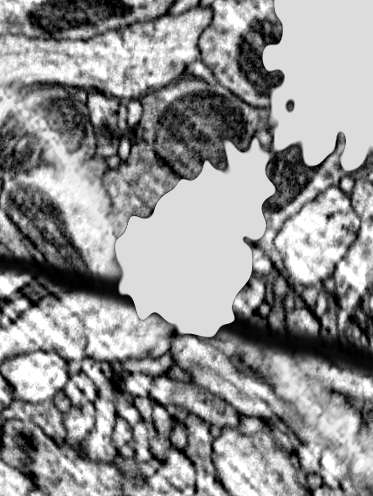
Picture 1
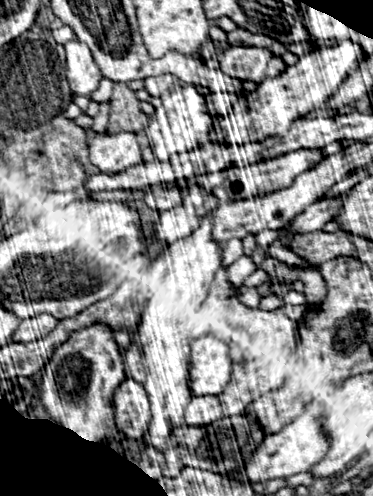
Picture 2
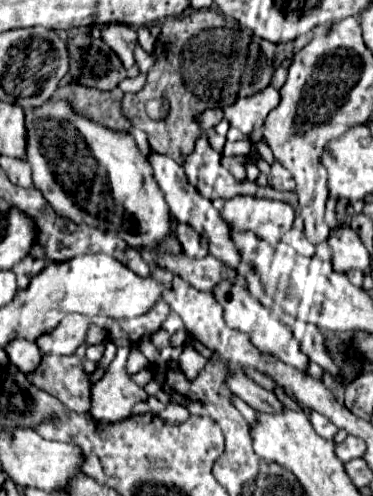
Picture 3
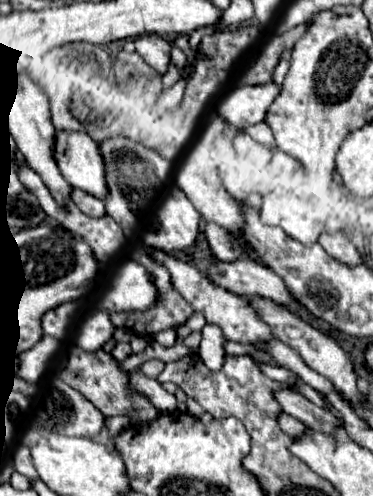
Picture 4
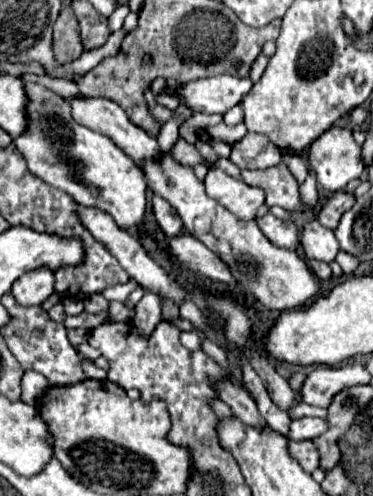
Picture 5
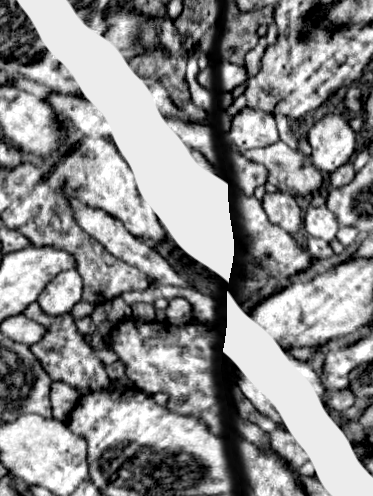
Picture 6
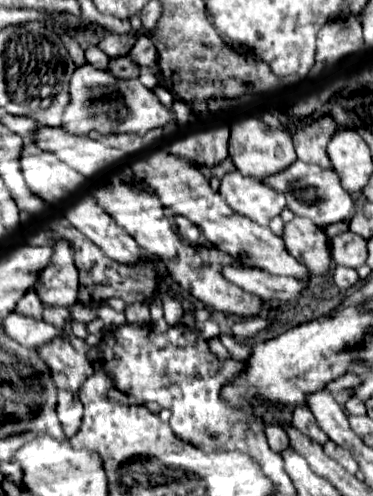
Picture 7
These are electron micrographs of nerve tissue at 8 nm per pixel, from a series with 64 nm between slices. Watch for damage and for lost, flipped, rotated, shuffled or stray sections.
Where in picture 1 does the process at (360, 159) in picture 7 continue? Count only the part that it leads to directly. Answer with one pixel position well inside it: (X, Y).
(322, 232)

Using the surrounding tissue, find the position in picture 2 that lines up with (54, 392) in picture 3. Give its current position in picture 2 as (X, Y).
(253, 394)

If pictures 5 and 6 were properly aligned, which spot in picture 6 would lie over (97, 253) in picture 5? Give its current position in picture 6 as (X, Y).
(115, 261)

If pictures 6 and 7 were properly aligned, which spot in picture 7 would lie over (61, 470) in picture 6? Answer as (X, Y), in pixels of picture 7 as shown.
(73, 487)

